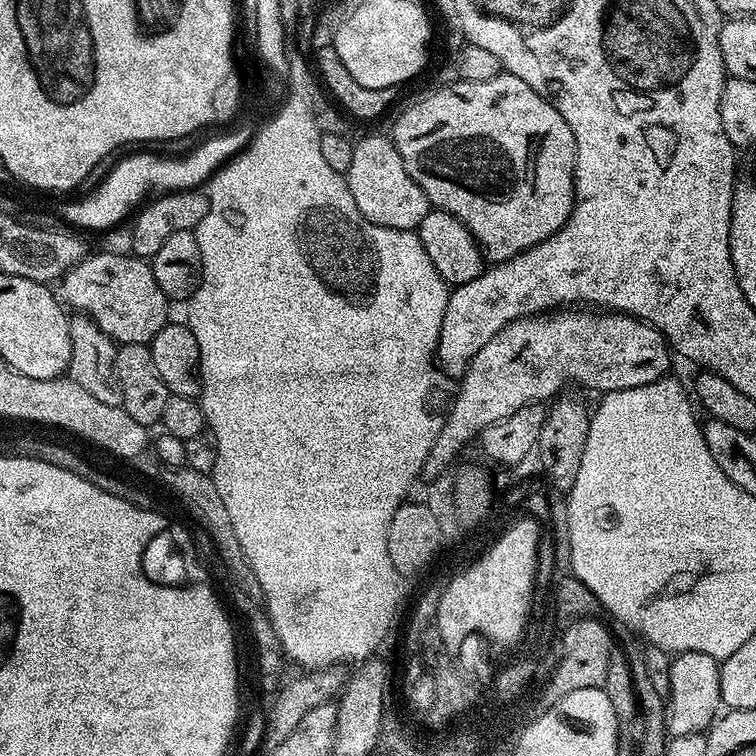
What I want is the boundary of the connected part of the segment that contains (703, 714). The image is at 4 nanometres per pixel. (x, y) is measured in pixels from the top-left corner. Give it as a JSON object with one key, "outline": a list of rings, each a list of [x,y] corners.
{"outline":[[[682,652],[673,660],[676,661],[668,668],[668,692],[666,688],[666,703],[664,705],[668,735],[674,737],[682,734],[707,733],[722,708],[720,702],[720,664],[714,658],[710,658],[710,654],[698,654],[697,652]]]}

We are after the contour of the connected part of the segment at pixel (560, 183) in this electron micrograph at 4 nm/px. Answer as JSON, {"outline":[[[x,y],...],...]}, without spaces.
{"outline":[[[501,71],[499,76],[489,78],[487,82],[466,82],[457,79],[456,84],[448,84],[445,88],[440,88],[437,92],[429,94],[425,100],[420,100],[417,104],[412,104],[396,120],[396,125],[390,131],[390,139],[396,143],[398,154],[402,154],[402,162],[406,166],[406,174],[422,186],[426,194],[429,205],[432,208],[441,208],[443,212],[448,212],[454,218],[458,218],[470,230],[472,237],[480,243],[480,251],[484,253],[489,261],[499,262],[501,260],[513,260],[518,254],[522,254],[527,248],[532,248],[535,244],[541,244],[543,240],[548,240],[565,224],[572,213],[572,203],[576,201],[576,191],[574,190],[574,166],[576,165],[576,143],[574,134],[558,114],[556,107],[547,98],[539,96],[522,78],[511,76],[506,71]]]}

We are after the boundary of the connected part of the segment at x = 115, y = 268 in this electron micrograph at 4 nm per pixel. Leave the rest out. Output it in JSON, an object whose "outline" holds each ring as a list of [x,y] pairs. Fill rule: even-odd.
{"outline":[[[96,252],[91,256],[91,254],[85,255],[82,260],[80,260],[76,265],[65,273],[62,277],[62,284],[64,284],[64,296],[62,292],[62,300],[65,305],[73,313],[83,314],[88,317],[88,319],[94,321],[104,333],[108,335],[111,340],[115,340],[117,345],[122,344],[147,344],[151,345],[152,339],[158,334],[158,330],[162,330],[165,324],[169,323],[170,316],[168,316],[168,307],[170,307],[170,301],[166,294],[162,294],[162,286],[158,286],[158,282],[154,278],[152,273],[152,265],[147,259],[141,258],[139,256],[134,256],[131,254],[125,254],[123,256],[120,252]]]}

